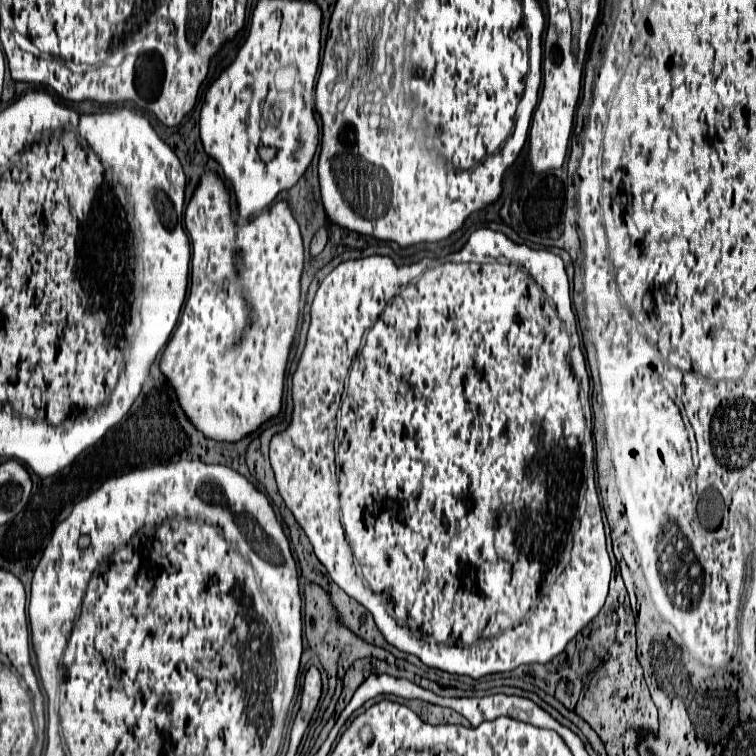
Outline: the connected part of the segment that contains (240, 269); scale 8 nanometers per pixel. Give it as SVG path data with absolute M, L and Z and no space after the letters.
M205 173L187 205L185 227L193 247L191 285L179 327L163 351L161 371L169 385L175 387L187 417L205 437L239 441L281 409L285 367L301 307L299 279L303 271L303 241L299 225L287 203L275 203L245 225L233 223L229 191L215 173Z

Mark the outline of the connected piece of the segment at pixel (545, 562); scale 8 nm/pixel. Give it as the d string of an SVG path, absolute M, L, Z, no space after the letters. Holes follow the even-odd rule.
M482 227L471 234L460 251L440 258L423 258L403 266L395 265L391 257L381 255L345 261L323 279L311 303L307 343L293 373L291 421L287 429L275 433L269 443L269 459L279 483L279 493L309 537L317 559L327 567L329 577L349 597L371 611L387 643L395 645L399 651L417 655L427 667L479 679L489 673L513 671L519 665L549 663L591 619L597 617L607 599L613 567L607 555L601 505L593 477L585 477L584 485L571 485L571 489L567 483L569 471L573 463L577 465L577 455L581 455L581 451L585 467L590 467L593 462L590 376L570 291L565 264L559 255L547 248L533 249L525 244L519 245L499 231ZM367 329L369 333L365 349L361 351L361 365L351 365ZM355 563L361 563L363 577L357 575Z

